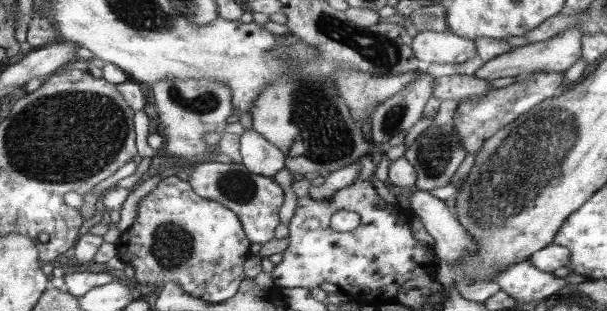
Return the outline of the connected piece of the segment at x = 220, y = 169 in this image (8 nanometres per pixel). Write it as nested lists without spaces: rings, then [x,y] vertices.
[[[197,162],[190,166],[189,183],[201,197],[221,202],[240,217],[244,233],[252,244],[272,241],[275,227],[279,225],[277,211],[283,205],[283,187],[272,177],[253,173],[241,163]]]

